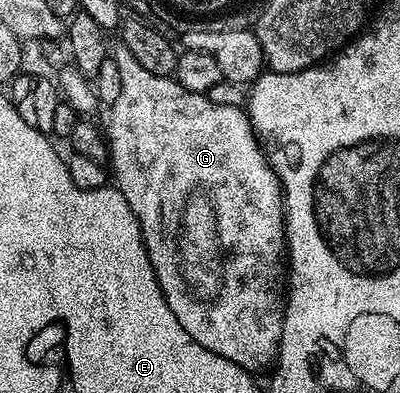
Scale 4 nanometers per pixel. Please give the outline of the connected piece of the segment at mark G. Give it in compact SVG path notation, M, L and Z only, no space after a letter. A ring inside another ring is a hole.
M118 42L115 49L111 51L111 57L118 66L120 72L120 80L125 89L127 89L127 97L115 101L113 106L108 108L109 113L109 131L107 127L107 142L109 144L109 158L111 160L111 179L117 190L123 193L123 197L127 197L127 205L131 205L131 213L135 213L135 217L141 226L143 233L143 241L145 248L149 254L149 260L153 266L155 277L159 281L159 285L163 289L163 297L167 301L167 305L171 305L171 313L175 313L175 321L179 321L179 325L183 325L183 329L187 329L187 333L191 333L191 337L195 341L199 341L199 345L203 345L203 349L211 349L211 353L219 353L219 357L227 357L227 361L235 361L235 365L239 365L243 370L250 373L258 373L264 367L272 368L277 362L277 350L281 347L281 334L283 333L283 317L285 316L285 301L287 298L287 248L285 246L285 208L283 206L283 196L281 193L281 183L277 179L277 174L273 171L273 166L269 164L269 158L265 156L263 144L256 131L253 130L253 123L250 121L248 114L244 110L241 111L233 103L216 103L215 100L209 99L208 94L200 95L199 93L191 93L187 89L183 89L183 85L179 85L177 80L167 75L156 75L155 73L147 73L147 69L143 69L143 65L139 65L139 61L135 61L135 57L131 57L131 51L127 49L127 45Z

